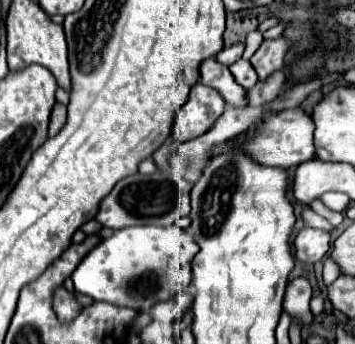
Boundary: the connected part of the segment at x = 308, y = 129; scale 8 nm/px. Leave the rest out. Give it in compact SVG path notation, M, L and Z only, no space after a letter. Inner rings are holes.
M301 108L283 110L277 114L269 114L261 126L255 128L249 136L243 136L241 148L247 152L251 160L263 166L275 166L275 168L295 168L305 160L315 158L315 146L313 146L313 120L307 116Z

